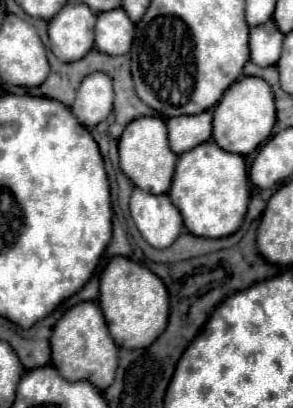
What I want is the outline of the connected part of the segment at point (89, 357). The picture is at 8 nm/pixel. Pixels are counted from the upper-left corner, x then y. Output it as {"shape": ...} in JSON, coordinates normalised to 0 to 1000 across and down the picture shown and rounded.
{"shape":[[[273,740],[218,765],[177,809],[171,858],[184,902],[198,902],[225,931],[300,931],[334,956],[362,956],[382,941],[403,897],[403,848],[389,843],[328,740]]]}

